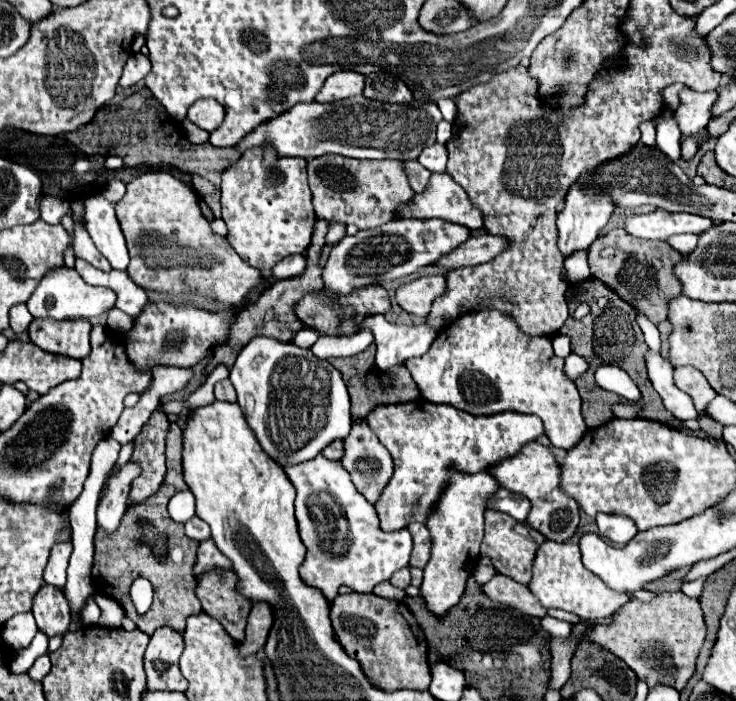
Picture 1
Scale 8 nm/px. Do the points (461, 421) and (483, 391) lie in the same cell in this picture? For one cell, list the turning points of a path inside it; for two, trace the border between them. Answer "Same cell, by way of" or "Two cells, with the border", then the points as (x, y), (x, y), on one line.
Two cells, with the border (420, 397), (433, 404), (448, 404), (453, 408), (457, 408), (457, 410), (464, 410), (475, 416), (500, 414), (506, 411), (533, 415)

